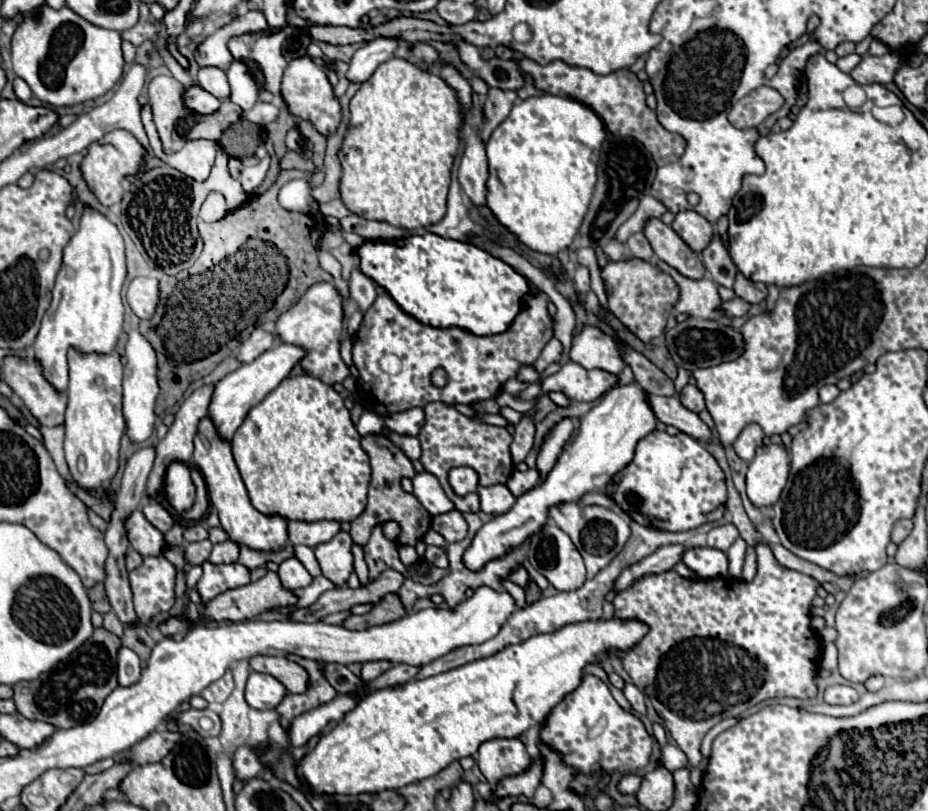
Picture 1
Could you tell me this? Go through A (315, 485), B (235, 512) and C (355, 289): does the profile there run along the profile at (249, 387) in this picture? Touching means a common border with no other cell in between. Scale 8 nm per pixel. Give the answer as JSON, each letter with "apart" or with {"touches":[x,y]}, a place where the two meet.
{"A":{"touches":[256,404]},"B":{"touches":[216,431]},"C":"apart"}

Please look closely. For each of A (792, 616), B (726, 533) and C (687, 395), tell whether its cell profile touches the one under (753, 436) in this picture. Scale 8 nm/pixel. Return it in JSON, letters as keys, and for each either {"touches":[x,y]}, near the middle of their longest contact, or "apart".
{"A":"apart","B":"apart","C":"apart"}

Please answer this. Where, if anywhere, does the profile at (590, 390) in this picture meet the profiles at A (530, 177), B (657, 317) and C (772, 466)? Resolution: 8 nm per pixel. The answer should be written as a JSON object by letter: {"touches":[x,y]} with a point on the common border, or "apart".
{"A":"apart","B":"apart","C":"apart"}

